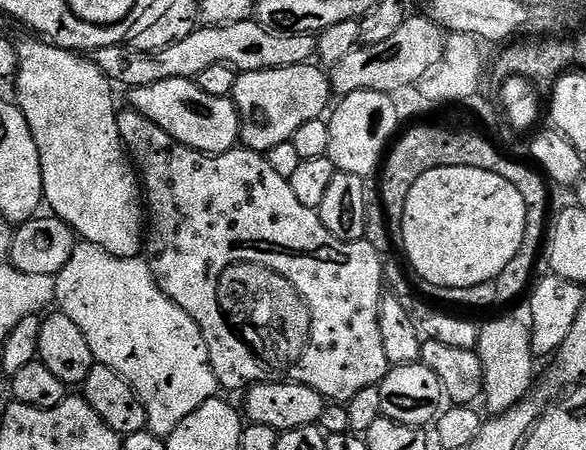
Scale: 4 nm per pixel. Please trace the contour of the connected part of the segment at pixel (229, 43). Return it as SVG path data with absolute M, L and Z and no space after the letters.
M258 21L231 23L225 27L206 27L190 33L190 37L182 37L161 51L139 51L131 45L115 43L91 52L90 58L102 69L102 73L111 79L113 84L124 86L124 89L154 85L167 79L195 80L202 69L210 69L210 65L230 65L237 72L265 71L266 69L286 69L290 65L302 65L316 55L315 34L294 33L286 35L283 31L272 31Z

